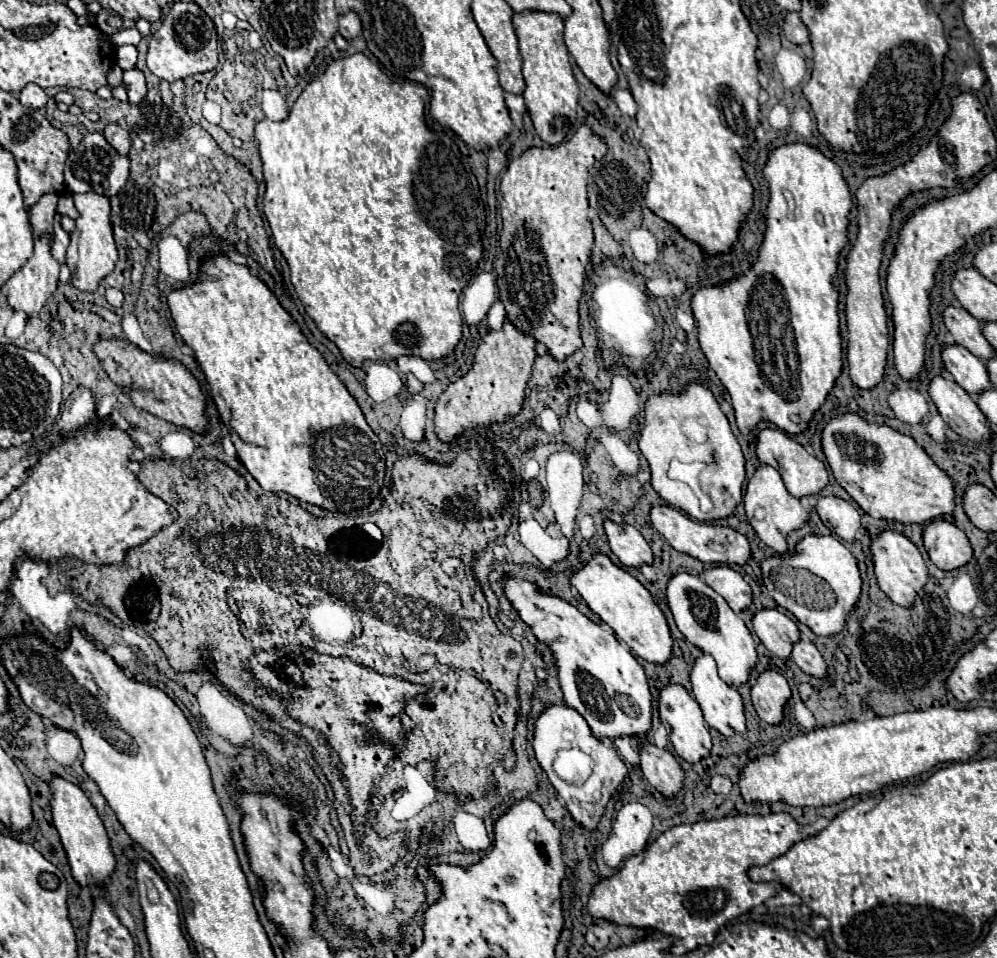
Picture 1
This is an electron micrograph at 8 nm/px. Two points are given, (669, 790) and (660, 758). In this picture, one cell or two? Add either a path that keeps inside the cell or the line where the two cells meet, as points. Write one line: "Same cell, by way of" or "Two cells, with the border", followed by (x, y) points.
Same cell, by way of (662, 774)

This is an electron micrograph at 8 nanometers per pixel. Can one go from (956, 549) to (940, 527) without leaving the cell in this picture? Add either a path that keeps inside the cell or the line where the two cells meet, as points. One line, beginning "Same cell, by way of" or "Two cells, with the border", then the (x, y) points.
Same cell, by way of (957, 543)

